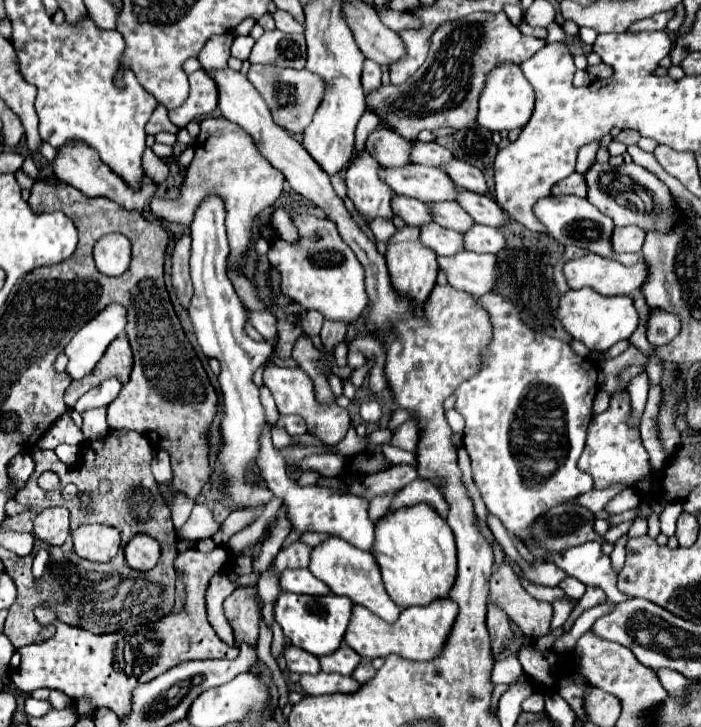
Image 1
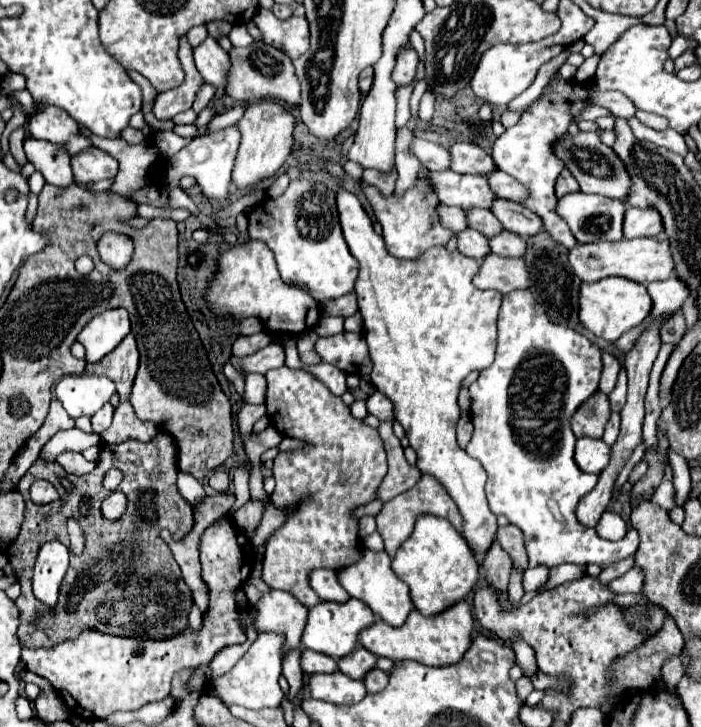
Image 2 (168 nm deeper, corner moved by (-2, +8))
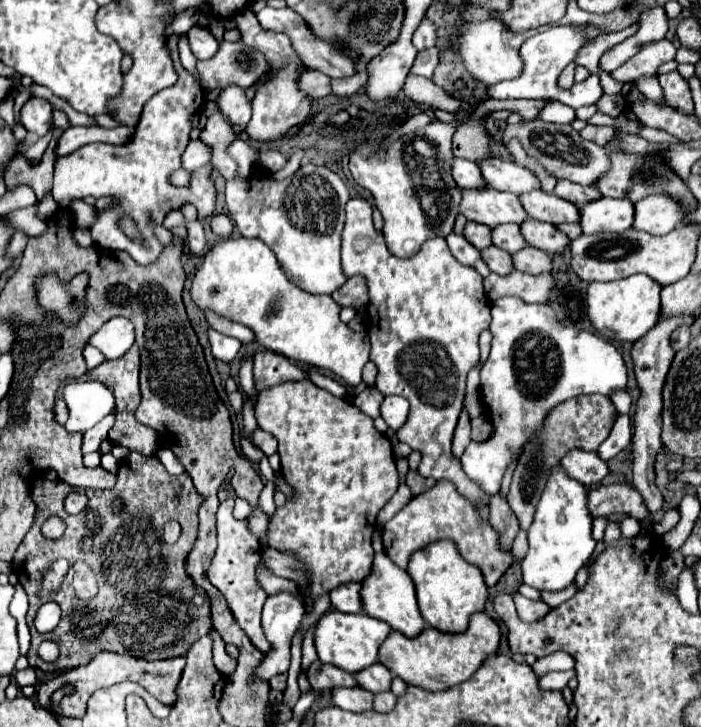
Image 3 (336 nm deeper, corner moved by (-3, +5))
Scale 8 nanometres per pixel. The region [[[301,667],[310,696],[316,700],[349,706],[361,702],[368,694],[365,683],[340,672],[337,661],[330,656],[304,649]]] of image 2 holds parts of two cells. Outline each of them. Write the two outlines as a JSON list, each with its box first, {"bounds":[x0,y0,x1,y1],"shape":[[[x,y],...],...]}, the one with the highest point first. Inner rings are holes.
[{"bounds":[301,649,339,677],"shape":[[[304,649],[301,653],[301,667],[306,677],[314,673],[329,674],[339,671],[335,659],[330,659],[330,656],[321,655],[320,652],[309,651],[308,649]]]},{"bounds":[306,673,367,705],"shape":[[[314,673],[306,677],[310,696],[332,704],[353,705],[367,696],[367,689],[362,680],[353,680],[345,673]]]}]

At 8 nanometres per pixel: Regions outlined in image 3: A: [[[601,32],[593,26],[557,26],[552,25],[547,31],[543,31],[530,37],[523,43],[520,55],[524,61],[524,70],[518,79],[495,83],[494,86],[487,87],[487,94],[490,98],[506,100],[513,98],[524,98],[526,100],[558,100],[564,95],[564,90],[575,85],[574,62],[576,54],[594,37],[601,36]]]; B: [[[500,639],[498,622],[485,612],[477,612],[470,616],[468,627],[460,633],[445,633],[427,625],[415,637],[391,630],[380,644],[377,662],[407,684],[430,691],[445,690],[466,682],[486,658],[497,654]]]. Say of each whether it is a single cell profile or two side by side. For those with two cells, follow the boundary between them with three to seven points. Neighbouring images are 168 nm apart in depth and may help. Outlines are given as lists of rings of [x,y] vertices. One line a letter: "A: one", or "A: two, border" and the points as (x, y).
A: two, border (573, 62), (556, 79), (556, 83), (563, 90)
B: one

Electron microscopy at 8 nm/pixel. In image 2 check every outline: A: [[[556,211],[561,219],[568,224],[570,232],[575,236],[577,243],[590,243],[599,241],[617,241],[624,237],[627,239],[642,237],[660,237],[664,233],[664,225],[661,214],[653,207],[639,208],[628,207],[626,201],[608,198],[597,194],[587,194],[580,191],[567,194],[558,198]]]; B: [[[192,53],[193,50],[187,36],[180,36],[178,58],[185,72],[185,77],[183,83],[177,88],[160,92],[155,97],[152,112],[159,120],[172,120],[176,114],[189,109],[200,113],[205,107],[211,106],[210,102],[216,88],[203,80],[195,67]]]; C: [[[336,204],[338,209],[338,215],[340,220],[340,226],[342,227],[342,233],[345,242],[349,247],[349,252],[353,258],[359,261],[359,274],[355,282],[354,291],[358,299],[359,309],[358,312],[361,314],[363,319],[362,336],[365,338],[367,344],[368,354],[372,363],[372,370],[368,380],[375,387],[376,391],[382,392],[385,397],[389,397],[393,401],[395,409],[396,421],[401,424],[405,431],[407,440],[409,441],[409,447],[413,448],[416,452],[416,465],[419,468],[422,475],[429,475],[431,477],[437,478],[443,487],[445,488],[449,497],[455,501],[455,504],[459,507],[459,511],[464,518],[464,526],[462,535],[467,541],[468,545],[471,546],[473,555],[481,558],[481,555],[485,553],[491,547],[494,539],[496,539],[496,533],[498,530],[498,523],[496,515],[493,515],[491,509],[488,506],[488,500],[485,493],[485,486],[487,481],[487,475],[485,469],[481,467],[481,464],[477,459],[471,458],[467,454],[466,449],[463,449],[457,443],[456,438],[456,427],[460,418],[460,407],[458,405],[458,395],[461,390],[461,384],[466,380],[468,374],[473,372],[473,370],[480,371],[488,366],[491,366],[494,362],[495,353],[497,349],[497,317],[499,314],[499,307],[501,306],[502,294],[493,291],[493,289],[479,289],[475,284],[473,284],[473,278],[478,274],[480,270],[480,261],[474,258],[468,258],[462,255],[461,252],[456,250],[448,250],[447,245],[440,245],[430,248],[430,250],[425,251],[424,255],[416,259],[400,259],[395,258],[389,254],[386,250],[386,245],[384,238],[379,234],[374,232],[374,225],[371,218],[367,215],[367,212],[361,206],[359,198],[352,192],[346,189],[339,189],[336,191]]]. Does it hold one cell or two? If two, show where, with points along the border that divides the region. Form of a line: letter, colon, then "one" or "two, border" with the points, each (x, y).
A: two, border (627, 206), (622, 222), (624, 236)
B: two, border (204, 81), (196, 91), (191, 104), (192, 108)
C: one

